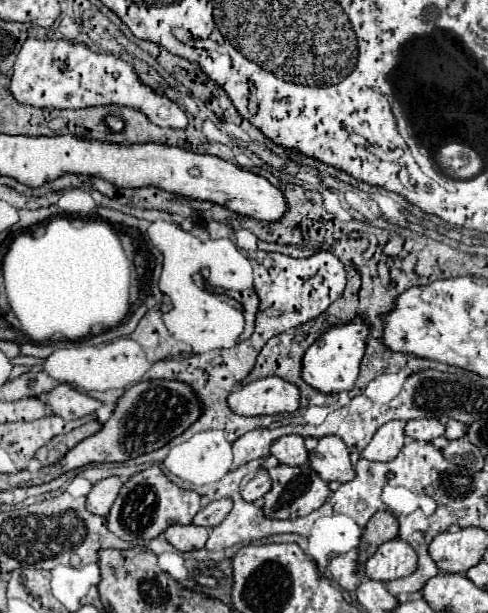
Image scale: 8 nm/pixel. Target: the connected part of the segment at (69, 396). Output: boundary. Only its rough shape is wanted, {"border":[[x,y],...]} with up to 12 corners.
{"border":[[62,383],[48,407],[62,419],[92,415],[102,403]]}

